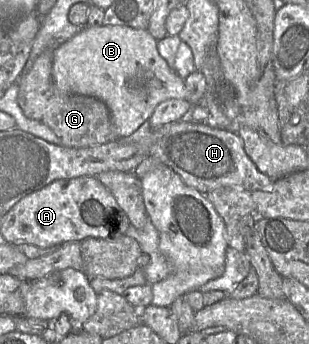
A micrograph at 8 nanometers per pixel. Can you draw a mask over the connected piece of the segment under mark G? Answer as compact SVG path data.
M53 50L42 52L26 73L17 80L17 103L23 114L48 126L60 140L60 145L86 148L118 140L111 123L110 111L101 100L60 90L52 77Z

